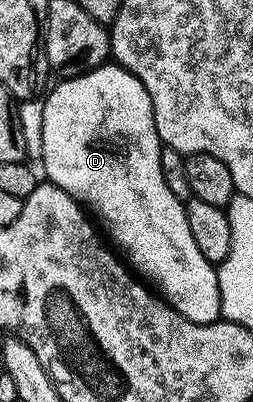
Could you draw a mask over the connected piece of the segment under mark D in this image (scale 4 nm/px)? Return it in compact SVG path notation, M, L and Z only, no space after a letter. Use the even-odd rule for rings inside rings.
M115 63L59 83L61 85L52 94L49 92L44 101L42 168L48 172L47 180L79 201L106 233L108 228L107 236L116 240L115 248L123 254L127 264L145 282L155 286L168 304L190 319L190 323L212 325L221 320L220 274L217 266L211 265L206 255L198 251L198 243L194 243L185 202L179 201L174 191L166 187L166 175L162 175L165 146L158 135L154 107L146 87L142 87L133 73Z

